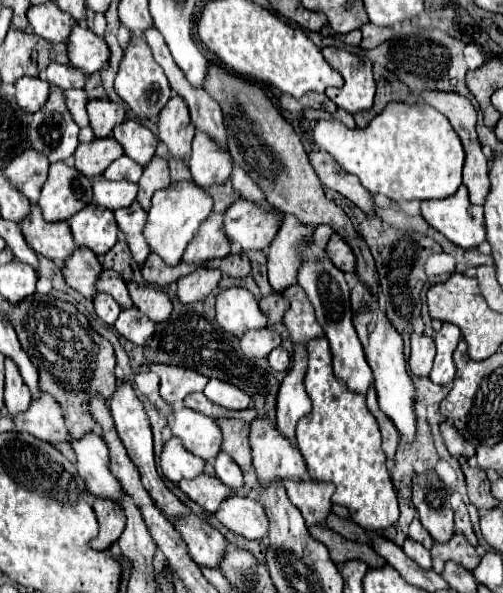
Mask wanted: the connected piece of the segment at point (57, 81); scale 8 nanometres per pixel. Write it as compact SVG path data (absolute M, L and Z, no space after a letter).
M49 63L47 71L47 81L51 85L61 87L63 91L67 89L81 89L87 81L87 75L83 71L77 71L73 65L61 65L61 63Z

